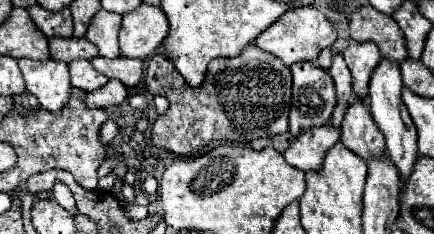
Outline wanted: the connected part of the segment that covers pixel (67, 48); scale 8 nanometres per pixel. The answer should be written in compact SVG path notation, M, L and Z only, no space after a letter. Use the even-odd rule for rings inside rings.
M51 38L49 40L51 58L59 62L73 62L73 60L93 60L97 58L97 48L87 38Z

